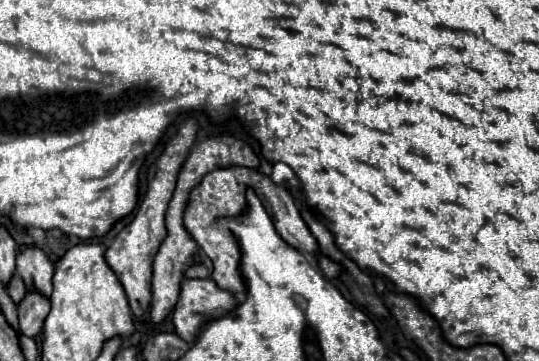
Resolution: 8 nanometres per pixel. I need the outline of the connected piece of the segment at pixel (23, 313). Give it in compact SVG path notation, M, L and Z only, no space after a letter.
M37 290L27 292L19 304L21 332L25 332L27 336L39 334L43 328L43 320L49 314L49 310L51 310L51 304L49 304L47 296L39 294Z

